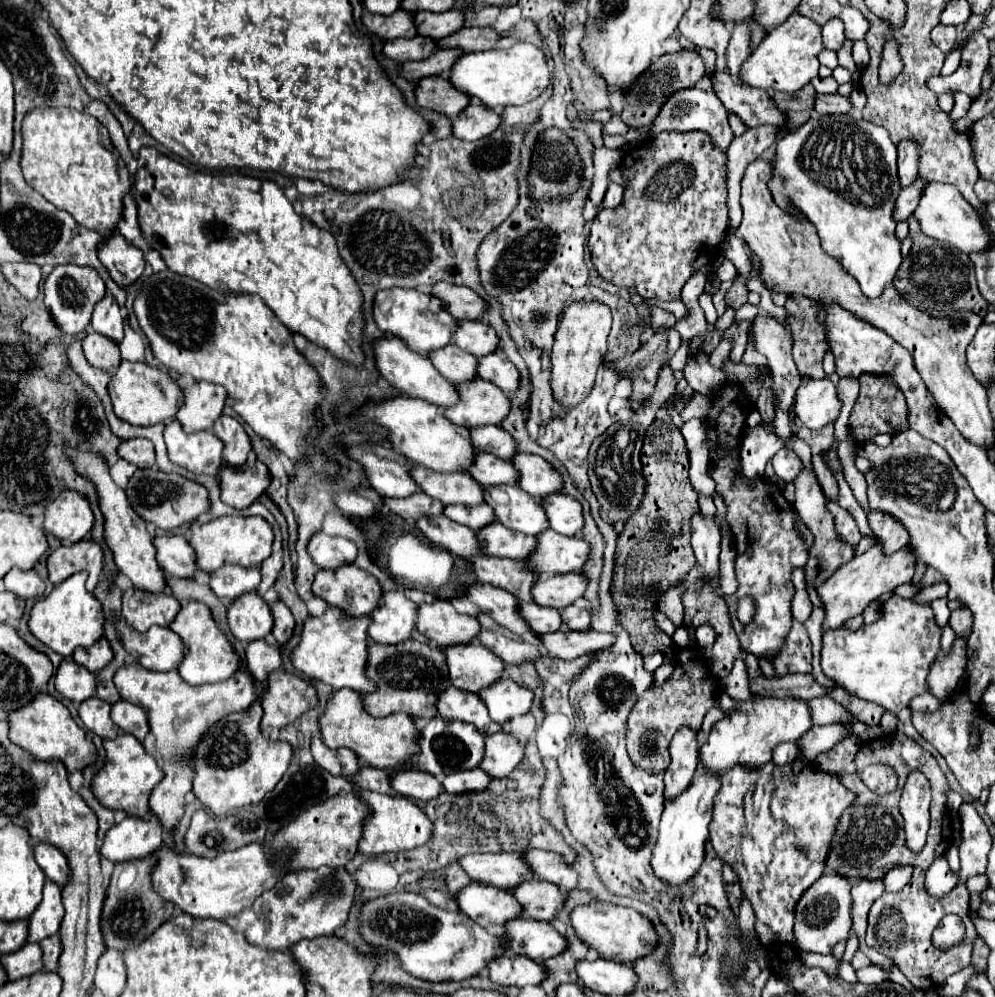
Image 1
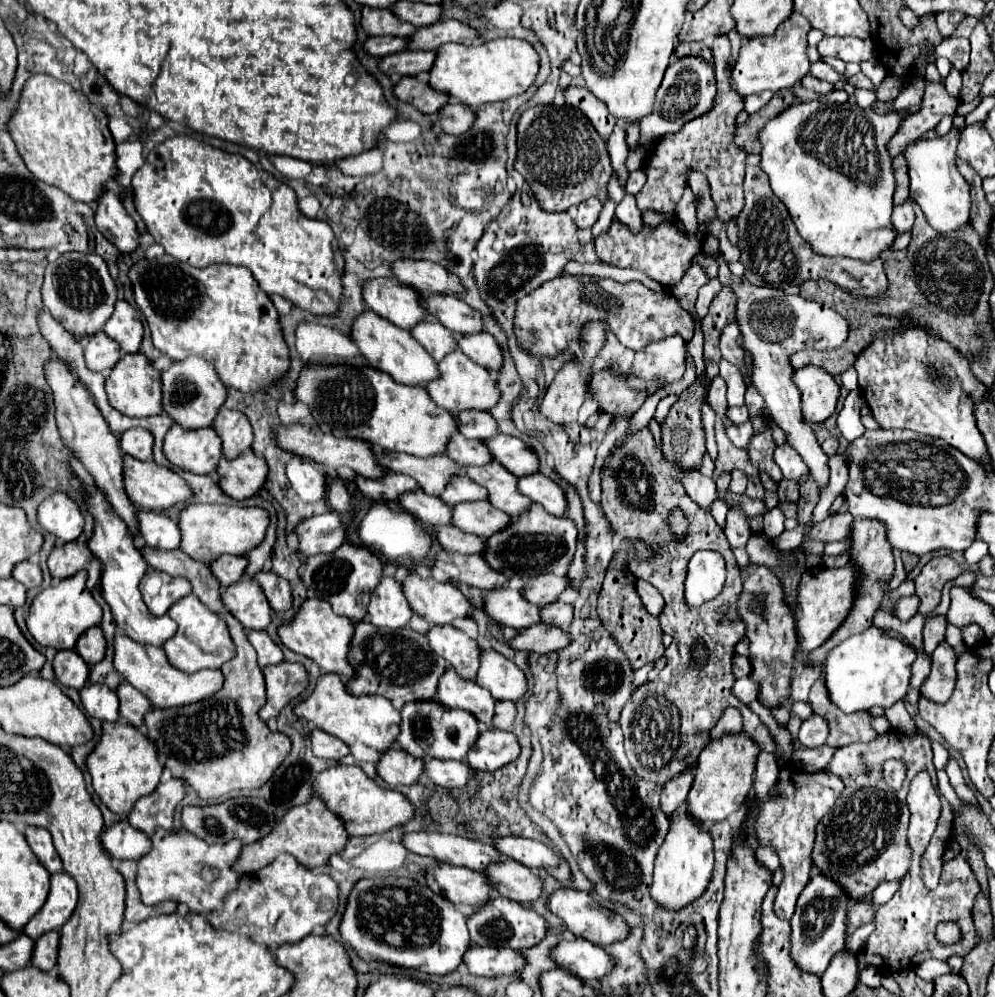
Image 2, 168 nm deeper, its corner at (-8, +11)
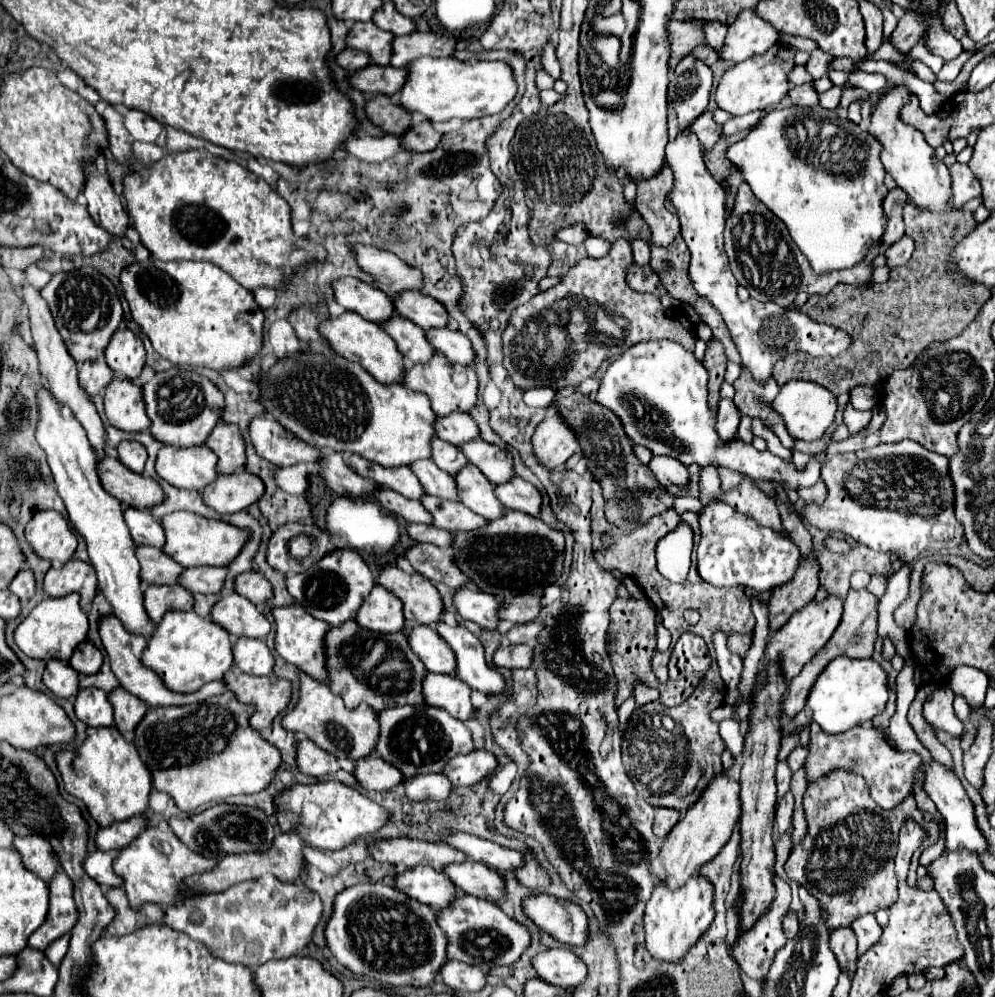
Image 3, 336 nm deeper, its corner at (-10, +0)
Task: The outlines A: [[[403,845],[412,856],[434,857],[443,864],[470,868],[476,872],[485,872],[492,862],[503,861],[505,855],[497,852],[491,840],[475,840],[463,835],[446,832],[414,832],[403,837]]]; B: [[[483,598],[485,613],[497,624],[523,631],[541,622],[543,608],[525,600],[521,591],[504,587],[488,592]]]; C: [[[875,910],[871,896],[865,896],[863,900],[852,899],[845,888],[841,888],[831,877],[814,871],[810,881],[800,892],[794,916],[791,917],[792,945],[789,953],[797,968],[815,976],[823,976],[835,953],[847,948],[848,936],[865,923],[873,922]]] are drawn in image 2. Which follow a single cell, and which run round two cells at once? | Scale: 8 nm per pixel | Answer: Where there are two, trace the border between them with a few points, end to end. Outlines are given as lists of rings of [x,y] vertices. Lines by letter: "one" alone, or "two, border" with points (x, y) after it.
A: one
B: one
C: two, border (852, 899), (847, 907), (847, 936)

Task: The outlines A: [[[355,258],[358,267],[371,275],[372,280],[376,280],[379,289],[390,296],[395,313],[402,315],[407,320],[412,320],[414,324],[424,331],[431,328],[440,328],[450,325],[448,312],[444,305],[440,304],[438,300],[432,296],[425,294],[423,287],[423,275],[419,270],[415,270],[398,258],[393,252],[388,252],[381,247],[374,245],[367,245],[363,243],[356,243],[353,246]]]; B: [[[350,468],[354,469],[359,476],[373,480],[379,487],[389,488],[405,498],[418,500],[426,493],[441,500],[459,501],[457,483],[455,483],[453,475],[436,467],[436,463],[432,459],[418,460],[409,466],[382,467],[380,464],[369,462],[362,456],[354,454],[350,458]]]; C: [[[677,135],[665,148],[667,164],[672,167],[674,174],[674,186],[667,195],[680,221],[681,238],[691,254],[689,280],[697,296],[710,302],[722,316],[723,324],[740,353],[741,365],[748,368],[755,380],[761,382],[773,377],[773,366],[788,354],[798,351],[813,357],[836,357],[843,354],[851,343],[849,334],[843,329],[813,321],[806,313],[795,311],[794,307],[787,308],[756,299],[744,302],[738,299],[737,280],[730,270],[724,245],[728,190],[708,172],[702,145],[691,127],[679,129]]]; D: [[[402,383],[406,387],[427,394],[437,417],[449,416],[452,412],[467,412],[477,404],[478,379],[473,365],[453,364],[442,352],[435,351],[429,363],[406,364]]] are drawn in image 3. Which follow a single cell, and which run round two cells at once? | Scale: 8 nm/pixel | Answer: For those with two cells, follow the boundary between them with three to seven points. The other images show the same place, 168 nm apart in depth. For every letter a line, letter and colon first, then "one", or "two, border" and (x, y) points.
A: two, border (423, 290), (405, 289), (396, 293), (391, 298)
B: two, border (409, 466), (417, 480), (424, 493)
C: one
D: one

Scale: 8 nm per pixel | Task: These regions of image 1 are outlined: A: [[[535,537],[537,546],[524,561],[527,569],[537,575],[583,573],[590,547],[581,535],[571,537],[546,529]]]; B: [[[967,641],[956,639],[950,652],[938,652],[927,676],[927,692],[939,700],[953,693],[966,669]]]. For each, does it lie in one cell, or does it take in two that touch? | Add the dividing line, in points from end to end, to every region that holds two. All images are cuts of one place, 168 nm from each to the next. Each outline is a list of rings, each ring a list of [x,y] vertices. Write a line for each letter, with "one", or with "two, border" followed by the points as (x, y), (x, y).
A: one
B: one

